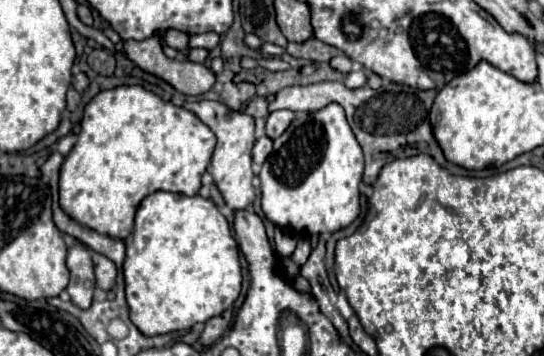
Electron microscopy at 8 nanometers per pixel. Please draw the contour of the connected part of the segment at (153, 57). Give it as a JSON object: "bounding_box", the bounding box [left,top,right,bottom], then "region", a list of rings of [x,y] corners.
{"bounding_box":[123,37,215,95],"region":[[[149,37],[143,41],[127,39],[123,41],[123,49],[125,55],[143,71],[165,79],[185,95],[201,95],[209,91],[215,83],[215,73],[203,63],[193,63],[187,59],[169,59],[163,53],[157,37]]]}

